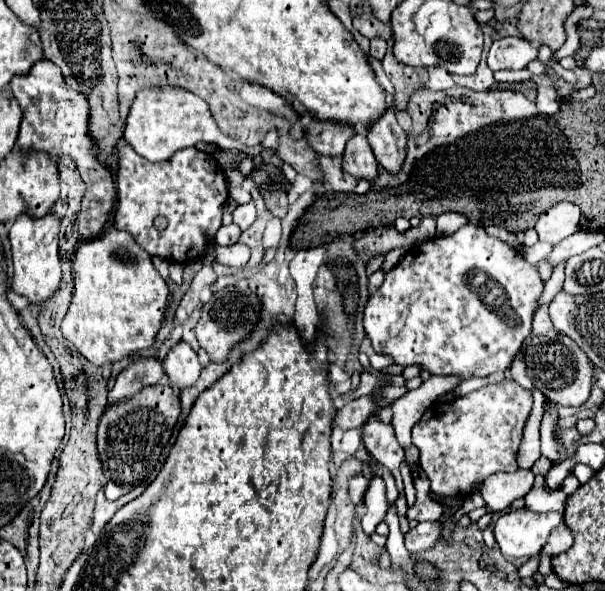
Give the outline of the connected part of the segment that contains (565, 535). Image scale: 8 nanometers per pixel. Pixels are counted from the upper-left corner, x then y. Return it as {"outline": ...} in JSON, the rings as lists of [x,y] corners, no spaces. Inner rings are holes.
{"outline":[[[562,523],[562,525],[558,525],[552,533],[550,533],[550,537],[548,537],[548,541],[546,541],[546,545],[544,545],[544,549],[542,549],[542,553],[540,553],[540,573],[542,575],[548,575],[550,573],[550,559],[554,557],[554,555],[558,555],[558,553],[562,553],[562,551],[566,551],[566,549],[570,549],[570,545],[572,545],[572,533],[570,533],[570,529]]]}

